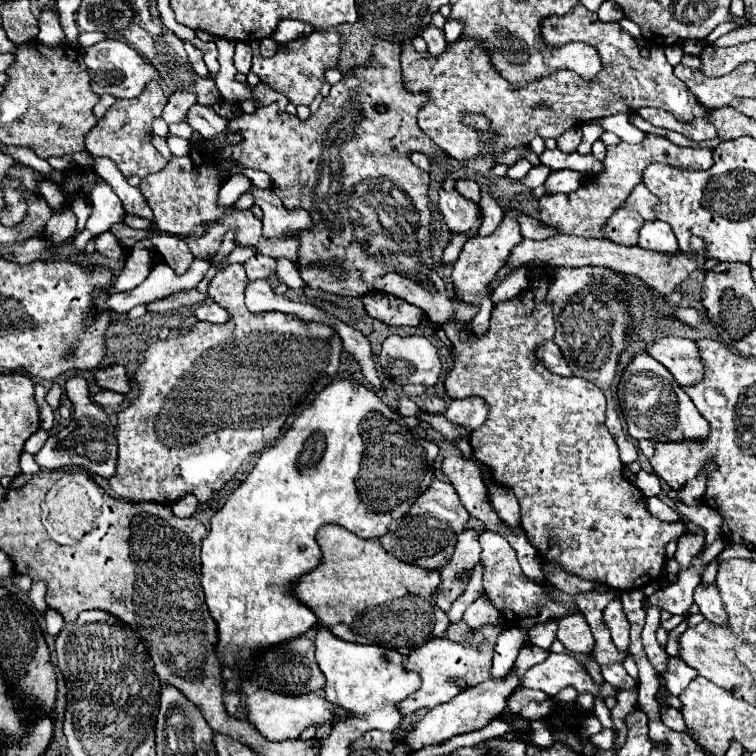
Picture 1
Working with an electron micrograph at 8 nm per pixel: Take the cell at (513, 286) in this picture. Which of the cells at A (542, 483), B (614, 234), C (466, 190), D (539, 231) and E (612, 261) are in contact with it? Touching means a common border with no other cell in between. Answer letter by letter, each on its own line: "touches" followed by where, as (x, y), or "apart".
A: touches (513, 297)
B: apart
C: apart
D: apart
E: touches (508, 273)

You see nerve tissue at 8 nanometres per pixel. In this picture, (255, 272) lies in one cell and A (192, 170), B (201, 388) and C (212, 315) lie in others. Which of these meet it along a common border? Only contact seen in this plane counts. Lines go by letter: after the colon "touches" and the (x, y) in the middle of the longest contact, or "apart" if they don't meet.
A: touches (266, 256)
B: touches (245, 272)
C: apart

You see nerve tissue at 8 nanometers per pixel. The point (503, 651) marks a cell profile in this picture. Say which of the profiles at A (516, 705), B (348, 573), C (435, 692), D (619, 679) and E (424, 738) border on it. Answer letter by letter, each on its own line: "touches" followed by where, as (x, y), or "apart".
A: apart
B: apart
C: touches (493, 652)
D: apart
E: touches (502, 676)

